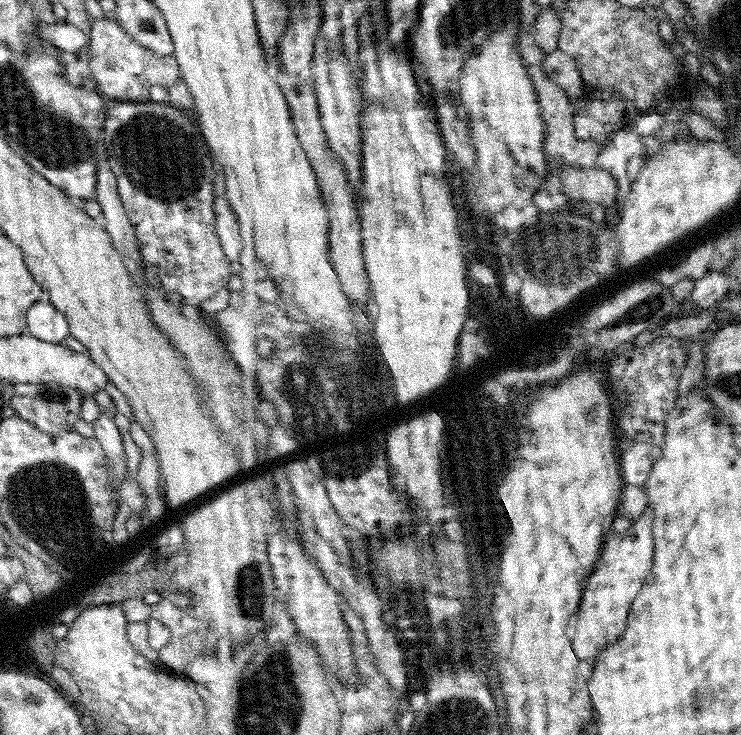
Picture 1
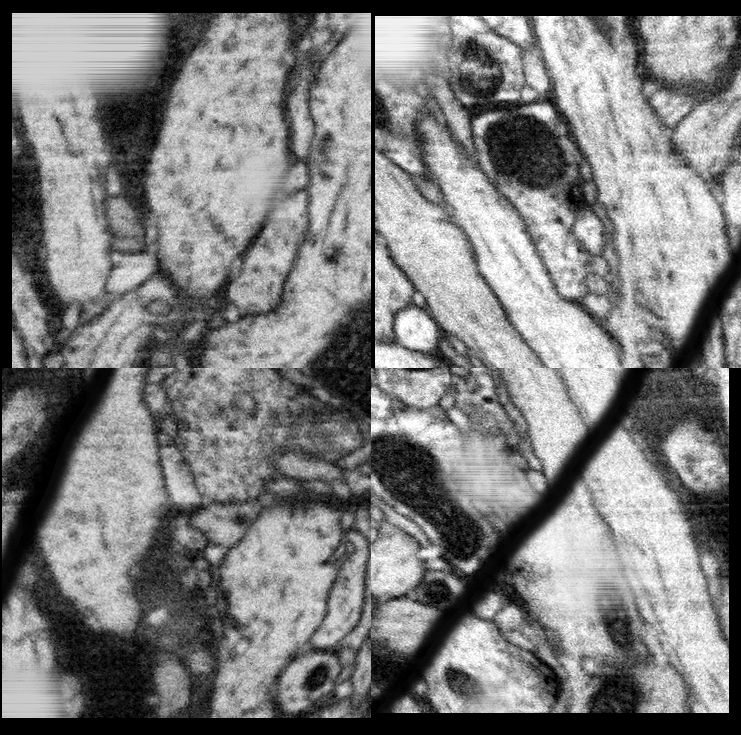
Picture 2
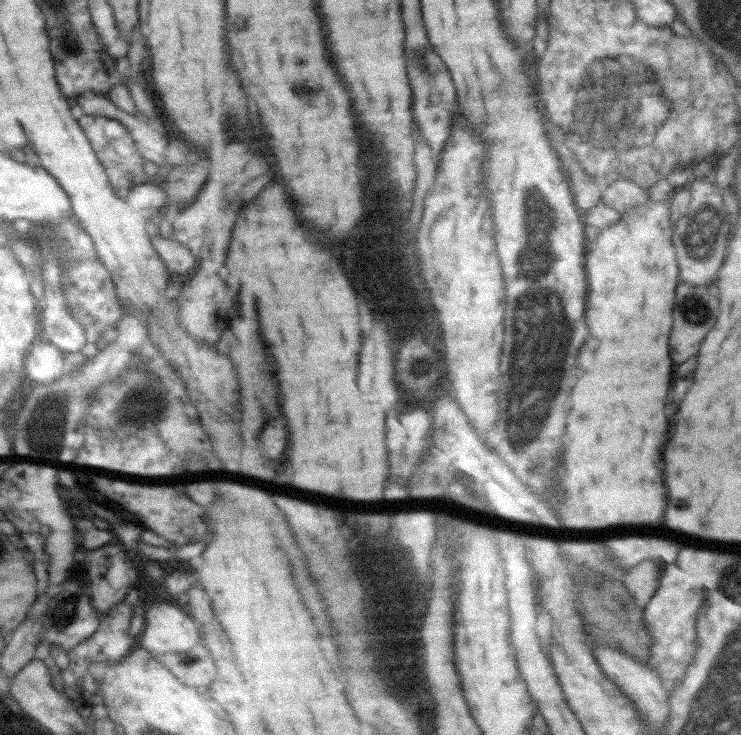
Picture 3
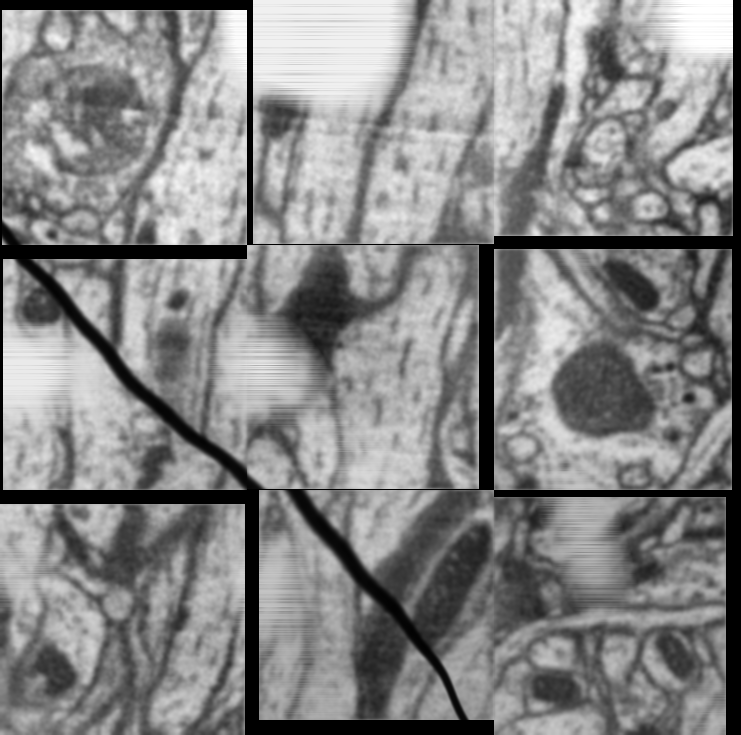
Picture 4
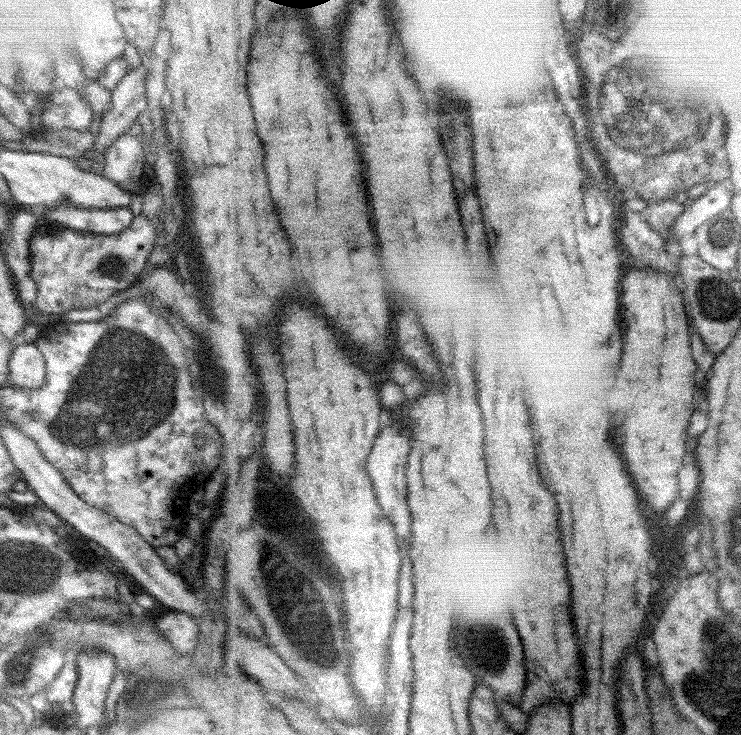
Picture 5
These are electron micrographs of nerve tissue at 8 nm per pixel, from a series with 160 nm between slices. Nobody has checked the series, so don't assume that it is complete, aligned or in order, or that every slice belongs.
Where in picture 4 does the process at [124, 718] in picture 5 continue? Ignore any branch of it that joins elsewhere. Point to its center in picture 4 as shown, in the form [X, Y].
[544, 691]

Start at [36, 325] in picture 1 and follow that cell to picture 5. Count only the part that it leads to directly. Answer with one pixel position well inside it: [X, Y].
[27, 369]

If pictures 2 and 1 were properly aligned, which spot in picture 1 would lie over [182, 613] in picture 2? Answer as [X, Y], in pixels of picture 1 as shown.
[572, 284]

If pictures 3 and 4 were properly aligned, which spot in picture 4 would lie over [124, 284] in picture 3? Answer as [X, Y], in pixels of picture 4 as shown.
[618, 269]

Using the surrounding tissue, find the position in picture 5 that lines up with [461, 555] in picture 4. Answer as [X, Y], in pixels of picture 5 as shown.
[277, 560]

